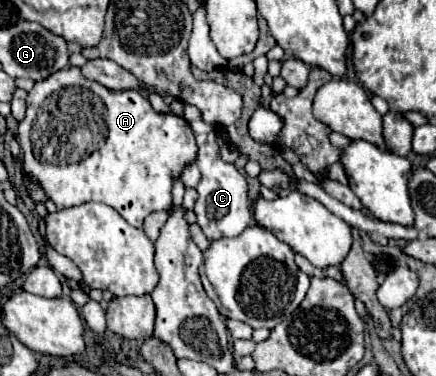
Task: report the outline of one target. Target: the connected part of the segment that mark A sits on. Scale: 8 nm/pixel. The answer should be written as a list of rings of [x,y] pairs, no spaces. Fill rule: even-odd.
[[[67,67],[35,83],[27,95],[27,115],[19,123],[19,145],[25,173],[37,177],[47,197],[59,209],[85,201],[99,201],[117,209],[133,227],[141,227],[149,213],[165,211],[173,205],[173,183],[197,155],[195,135],[183,117],[153,111],[141,91],[109,91],[103,85],[85,79],[79,67]]]

